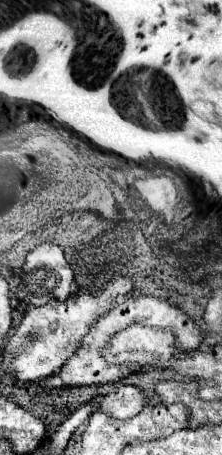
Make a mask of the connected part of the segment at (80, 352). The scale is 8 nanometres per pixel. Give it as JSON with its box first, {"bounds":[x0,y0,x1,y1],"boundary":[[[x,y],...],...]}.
{"bounds":[52,295,202,387],"boundary":[[[146,295],[130,297],[124,303],[118,303],[108,313],[104,313],[98,321],[94,321],[94,325],[90,325],[86,335],[74,343],[74,353],[66,359],[66,363],[52,377],[60,379],[62,387],[102,387],[102,385],[114,385],[114,383],[130,377],[134,373],[134,369],[130,369],[130,365],[108,363],[104,359],[104,351],[106,351],[112,335],[116,335],[118,331],[122,331],[134,323],[144,323],[144,325],[158,327],[158,329],[170,329],[174,333],[174,347],[182,353],[196,351],[202,341],[202,333],[200,333],[198,325],[188,315],[178,311],[174,305],[170,305],[162,299],[156,299],[156,297],[146,297]]]}

